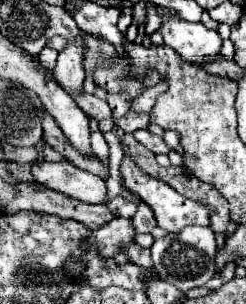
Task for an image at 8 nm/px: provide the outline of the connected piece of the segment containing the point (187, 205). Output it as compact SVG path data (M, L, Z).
M124 156L122 166L120 166L120 174L122 174L124 186L130 192L134 192L138 198L142 198L154 210L158 226L164 228L166 232L174 234L174 232L180 232L186 226L192 226L192 224L198 224L198 226L208 226L210 224L208 212L206 212L206 208L202 208L202 204L198 204L194 200L188 200L182 194L178 194L174 188L170 188L168 184L162 184L160 180L154 180L152 176L146 176L142 170L138 170L138 166L130 160L130 156Z

